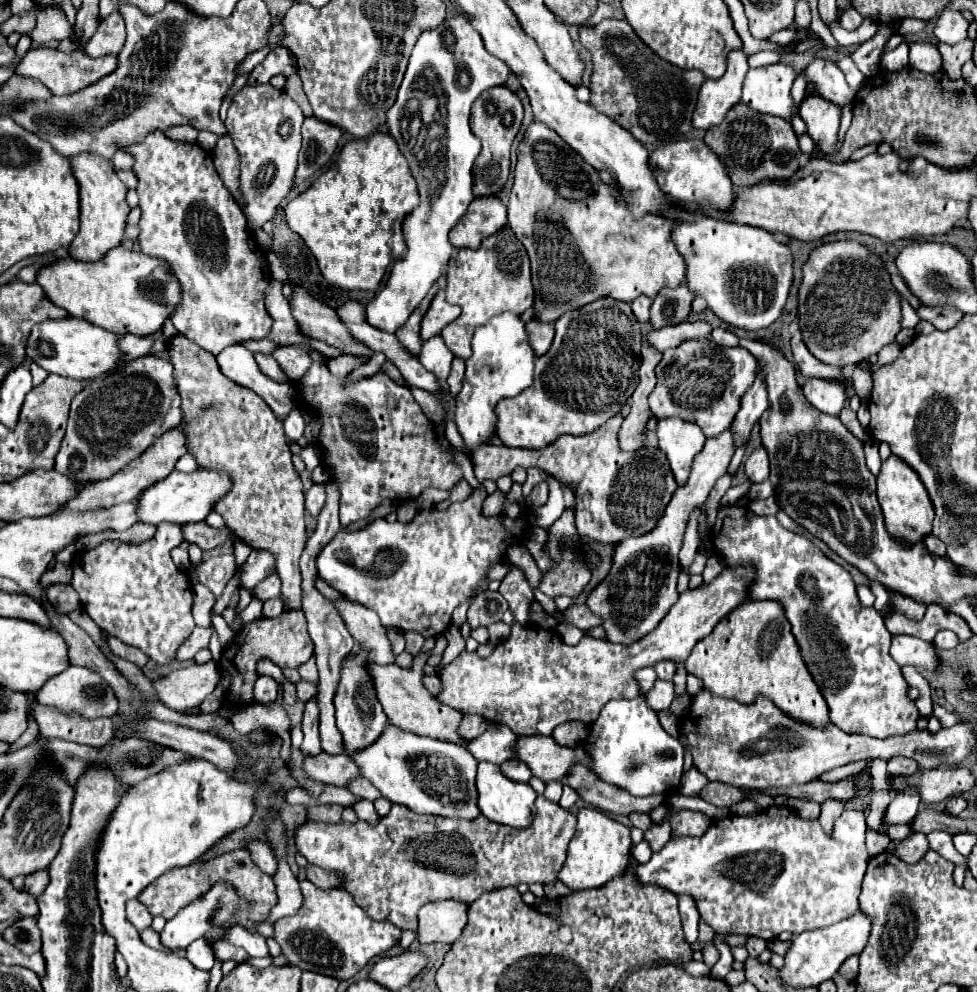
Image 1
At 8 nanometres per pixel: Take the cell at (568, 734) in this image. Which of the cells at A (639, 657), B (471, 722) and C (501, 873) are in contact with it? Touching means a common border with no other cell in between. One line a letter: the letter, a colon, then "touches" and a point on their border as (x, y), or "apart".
A: touches (568, 722)
B: apart
C: apart

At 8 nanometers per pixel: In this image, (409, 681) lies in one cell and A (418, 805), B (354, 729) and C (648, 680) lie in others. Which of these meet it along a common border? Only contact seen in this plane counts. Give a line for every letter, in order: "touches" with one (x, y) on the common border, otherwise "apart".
A: touches (427, 736)
B: touches (376, 692)
C: apart

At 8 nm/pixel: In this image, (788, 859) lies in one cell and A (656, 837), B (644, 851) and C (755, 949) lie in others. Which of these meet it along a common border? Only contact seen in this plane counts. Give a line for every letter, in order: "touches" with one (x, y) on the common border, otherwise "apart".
A: touches (663, 844)
B: touches (648, 860)
C: touches (758, 937)

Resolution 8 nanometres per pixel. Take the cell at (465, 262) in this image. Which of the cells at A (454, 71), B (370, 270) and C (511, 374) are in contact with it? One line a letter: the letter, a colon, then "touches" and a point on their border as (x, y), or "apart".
A: touches (447, 265)
B: apart
C: touches (487, 323)

